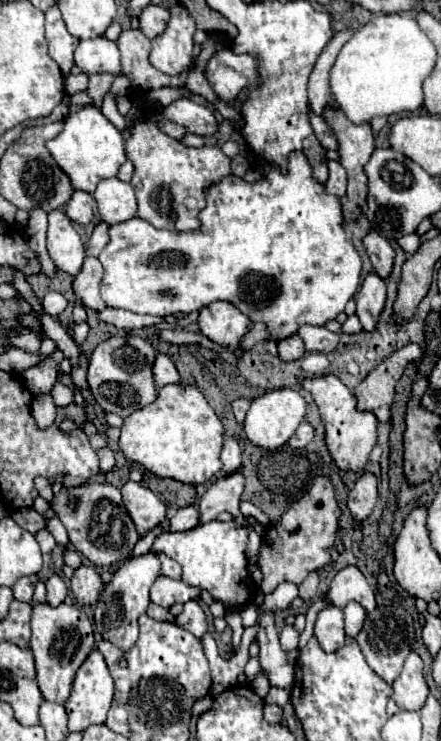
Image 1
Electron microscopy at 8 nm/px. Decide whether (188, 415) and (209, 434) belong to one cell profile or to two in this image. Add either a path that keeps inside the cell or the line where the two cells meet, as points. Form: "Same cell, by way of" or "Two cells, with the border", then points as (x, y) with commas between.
Same cell, by way of (196, 428)

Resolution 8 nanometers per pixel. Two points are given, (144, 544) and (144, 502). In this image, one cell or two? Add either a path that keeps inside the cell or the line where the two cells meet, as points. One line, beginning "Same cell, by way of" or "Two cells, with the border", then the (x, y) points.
Two cells, with the border (141, 537), (144, 537), (144, 535), (146, 535), (150, 530), (154, 529), (157, 525), (162, 524)

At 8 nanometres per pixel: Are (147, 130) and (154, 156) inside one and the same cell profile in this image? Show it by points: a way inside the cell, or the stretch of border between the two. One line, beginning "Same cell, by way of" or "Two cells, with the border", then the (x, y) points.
Same cell, by way of (157, 151)

